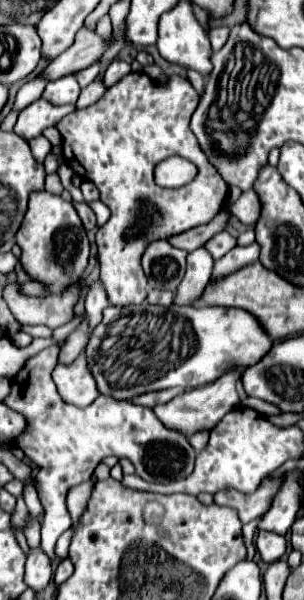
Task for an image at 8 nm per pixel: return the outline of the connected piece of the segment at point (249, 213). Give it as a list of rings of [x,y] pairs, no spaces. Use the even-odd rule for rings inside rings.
[[[248,190],[231,205],[231,215],[246,225],[255,225],[261,213],[261,202],[254,190]]]

